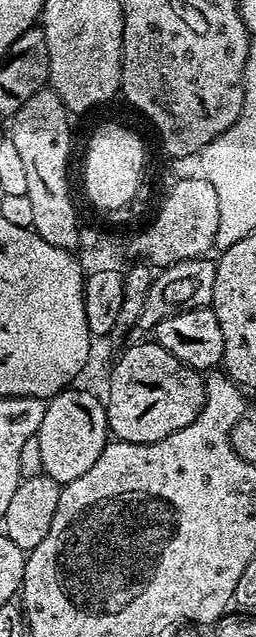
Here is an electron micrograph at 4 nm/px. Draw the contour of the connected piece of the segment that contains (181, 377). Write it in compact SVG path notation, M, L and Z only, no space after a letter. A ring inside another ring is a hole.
M145 339L138 344L127 344L126 350L117 354L113 362L114 370L110 373L110 390L104 396L106 406L106 424L109 432L119 441L128 443L156 443L192 423L196 415L206 405L206 383L203 374L196 369L190 369L180 359L176 359L164 347L153 340Z

